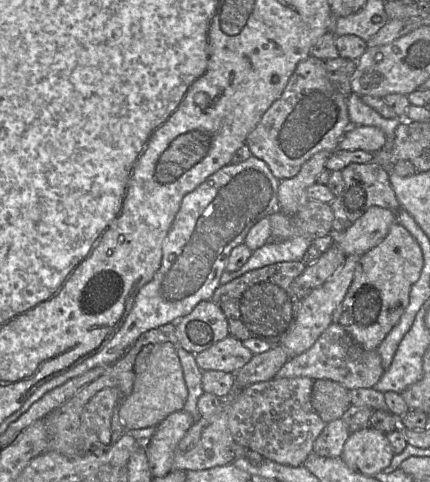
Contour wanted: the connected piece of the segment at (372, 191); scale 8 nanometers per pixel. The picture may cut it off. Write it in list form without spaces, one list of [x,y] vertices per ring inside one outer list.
[[[374,162],[352,163],[342,169],[341,173],[344,188],[330,203],[334,214],[331,234],[342,234],[367,210],[373,207],[389,209],[397,216],[401,209],[400,203],[391,185],[388,172],[381,165]]]

